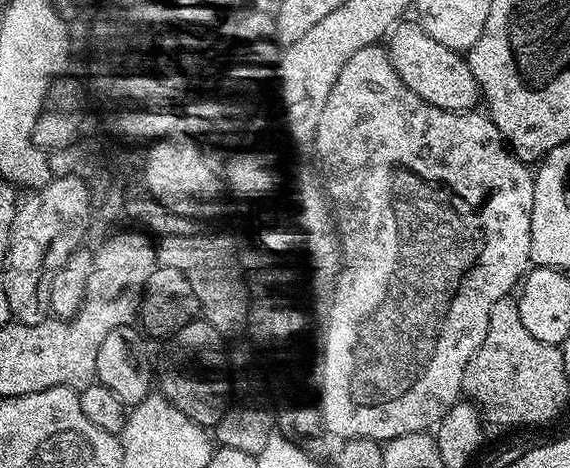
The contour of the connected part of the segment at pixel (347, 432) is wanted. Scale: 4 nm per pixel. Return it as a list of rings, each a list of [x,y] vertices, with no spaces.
[[[376,45],[357,49],[357,53],[345,61],[345,69],[341,69],[341,77],[337,77],[337,85],[333,85],[329,101],[325,101],[325,110],[321,112],[321,122],[317,125],[313,140],[313,148],[323,166],[321,175],[325,180],[327,198],[334,212],[342,247],[342,267],[336,279],[331,318],[321,349],[323,395],[317,401],[317,408],[322,426],[340,435],[343,441],[354,438],[386,441],[405,433],[434,428],[444,413],[460,402],[465,365],[485,341],[485,333],[489,329],[489,311],[497,301],[508,298],[520,286],[531,263],[531,214],[535,188],[532,168],[509,150],[503,141],[503,134],[486,114],[437,109],[417,97],[417,93],[410,91],[401,81],[391,64],[390,54],[381,48]]]

